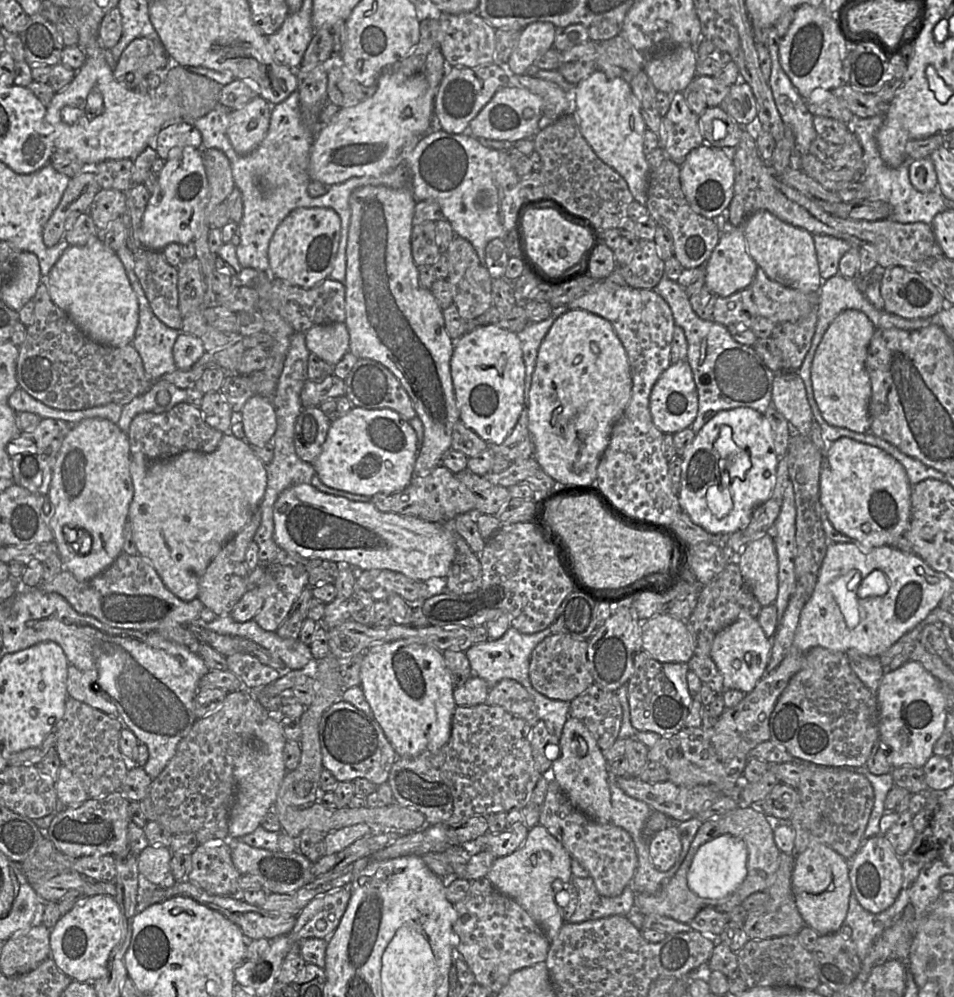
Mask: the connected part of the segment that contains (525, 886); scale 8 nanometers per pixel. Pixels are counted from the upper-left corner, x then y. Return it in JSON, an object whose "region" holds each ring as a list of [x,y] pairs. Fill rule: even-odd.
{"region":[[[540,824],[529,828],[523,845],[513,853],[495,858],[487,878],[500,893],[517,902],[542,927],[551,941],[558,935],[564,920],[556,902],[553,882],[569,883],[572,878],[571,856],[564,846]]]}

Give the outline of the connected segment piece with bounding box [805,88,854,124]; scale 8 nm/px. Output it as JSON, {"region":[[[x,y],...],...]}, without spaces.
{"region":[[[817,88],[805,101],[813,116],[833,118],[845,124],[849,124],[854,118],[852,112],[832,91]]]}

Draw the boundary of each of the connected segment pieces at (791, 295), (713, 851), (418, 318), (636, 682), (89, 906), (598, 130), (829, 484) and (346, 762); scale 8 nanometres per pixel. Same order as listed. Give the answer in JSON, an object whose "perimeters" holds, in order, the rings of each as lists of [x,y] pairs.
{"perimeters":[[[[760,267],[756,271],[754,281],[750,288],[759,316],[768,318],[775,324],[796,322],[809,315],[812,310],[817,310],[818,307],[818,294],[817,296],[815,294],[805,294],[799,290],[786,287],[771,280]]],[[[721,835],[701,845],[687,873],[688,887],[699,897],[719,899],[734,892],[747,875],[748,850],[743,840]]],[[[366,185],[349,197],[351,210],[346,248],[345,303],[349,351],[358,358],[370,358],[386,366],[409,394],[417,416],[424,426],[424,441],[416,456],[413,476],[425,476],[441,465],[444,453],[452,446],[452,431],[460,420],[450,361],[455,341],[449,336],[432,291],[421,286],[418,266],[411,252],[411,233],[416,200],[411,186],[400,188]]],[[[643,650],[635,656],[634,672],[627,686],[630,720],[638,732],[650,731],[664,737],[685,727],[693,701],[687,684],[688,671],[686,663],[660,663]]],[[[95,895],[79,900],[51,929],[50,957],[74,981],[97,980],[106,974],[109,955],[121,937],[122,915],[115,898]]],[[[596,70],[576,85],[573,114],[575,114],[578,119],[580,131],[584,139],[598,158],[624,178],[635,201],[642,205],[646,205],[648,179],[650,174],[650,168],[643,151],[646,125],[630,84],[621,77],[611,77],[601,70]]],[[[841,437],[834,441],[828,450],[824,449],[821,451],[823,456],[823,463],[820,470],[820,503],[827,514],[827,517],[833,527],[840,533],[853,539],[854,543],[861,545],[864,549],[861,549],[863,553],[868,553],[871,549],[880,546],[893,546],[901,536],[904,536],[910,520],[911,514],[911,491],[912,486],[909,483],[906,471],[904,467],[895,460],[892,456],[884,452],[883,450],[871,446],[868,444],[859,443],[848,437]]],[[[346,701],[334,703],[323,713],[319,724],[319,740],[323,767],[330,771],[338,782],[365,778],[379,786],[387,782],[391,767],[398,757],[374,716],[367,716]]]]}

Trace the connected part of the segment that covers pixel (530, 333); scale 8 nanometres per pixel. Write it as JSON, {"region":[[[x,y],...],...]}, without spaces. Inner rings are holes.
{"region":[[[568,305],[554,307],[550,317],[539,322],[529,323],[521,332],[517,333],[525,362],[524,406],[529,406],[530,404],[532,375],[536,367],[540,345],[552,324],[568,310],[570,310]]]}

